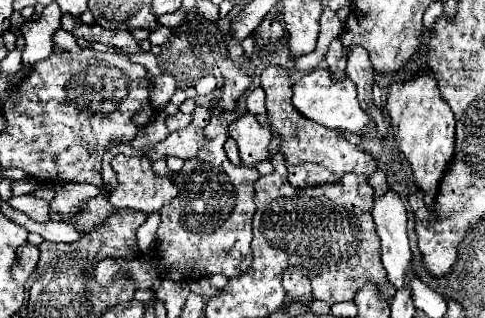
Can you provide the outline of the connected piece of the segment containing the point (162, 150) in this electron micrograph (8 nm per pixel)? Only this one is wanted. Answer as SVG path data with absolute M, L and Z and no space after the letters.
M195 107L193 121L167 135L161 143L157 143L147 155L155 159L165 159L167 155L179 155L181 159L191 159L201 149L201 145L207 145L207 137L203 137L203 129L207 127L211 113L205 107Z

